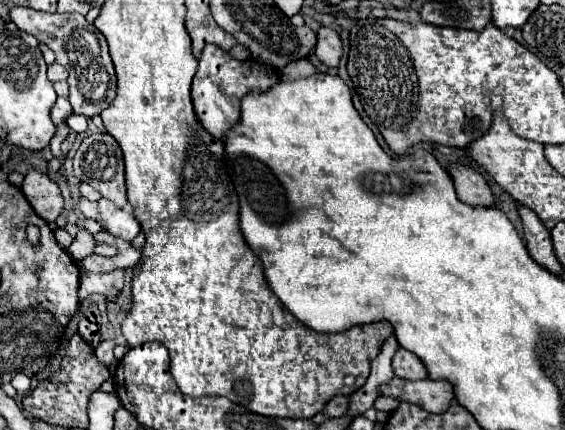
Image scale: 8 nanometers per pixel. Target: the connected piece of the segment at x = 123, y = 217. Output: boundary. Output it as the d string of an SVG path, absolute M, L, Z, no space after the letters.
M105 198L99 200L99 212L103 216L107 232L113 234L113 236L117 236L117 238L131 241L141 230L139 222L135 220L135 216L133 216L131 210L117 208L113 202L109 202Z

